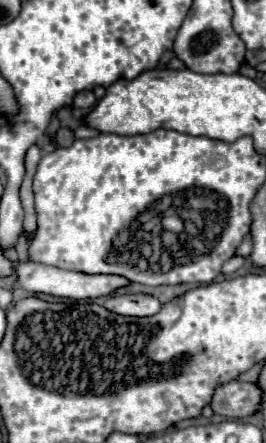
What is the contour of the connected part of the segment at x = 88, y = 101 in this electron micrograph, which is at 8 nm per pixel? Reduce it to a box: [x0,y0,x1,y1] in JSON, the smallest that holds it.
[74,91,96,109]

